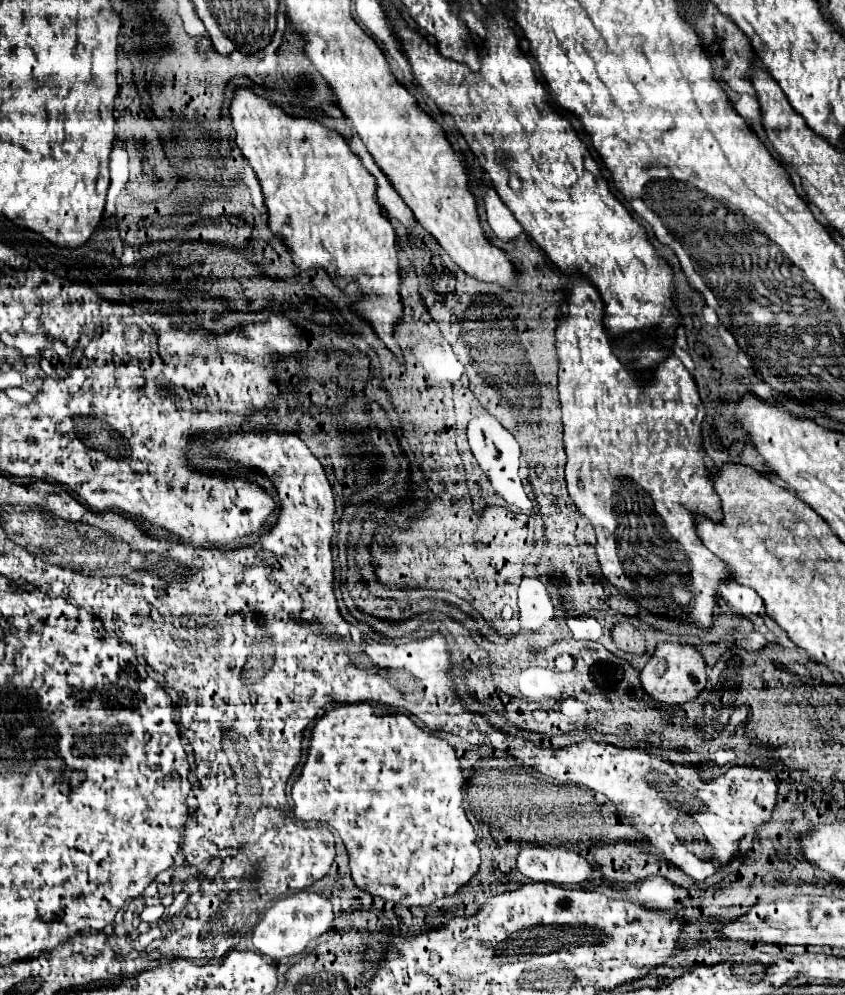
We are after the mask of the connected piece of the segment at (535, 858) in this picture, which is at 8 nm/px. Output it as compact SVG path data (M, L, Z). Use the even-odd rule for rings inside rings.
M526 847L519 852L517 868L533 882L581 884L593 872L581 854L566 848Z

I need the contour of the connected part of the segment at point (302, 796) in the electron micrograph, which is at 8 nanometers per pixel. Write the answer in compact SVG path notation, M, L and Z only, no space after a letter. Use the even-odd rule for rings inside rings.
M341 704L317 720L303 774L293 784L295 816L325 822L335 828L349 854L355 886L371 896L401 906L429 906L441 896L453 896L479 872L477 836L463 810L465 778L459 758L447 740L411 722L405 714L377 716L369 704Z

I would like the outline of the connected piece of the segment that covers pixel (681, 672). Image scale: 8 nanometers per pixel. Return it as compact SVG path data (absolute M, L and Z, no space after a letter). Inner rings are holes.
M659 644L639 678L641 678L641 690L647 696L651 696L661 706L675 708L675 706L683 706L685 702L691 702L693 698L699 696L699 692L705 690L707 666L705 666L701 654L693 646Z

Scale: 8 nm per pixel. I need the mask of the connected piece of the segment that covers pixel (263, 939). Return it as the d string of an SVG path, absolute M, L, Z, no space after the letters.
M297 892L291 894L279 902L275 902L259 920L259 924L253 930L253 946L267 958L281 962L289 956L301 954L309 940L325 934L331 928L331 918L329 918L329 900L313 894L313 892Z

